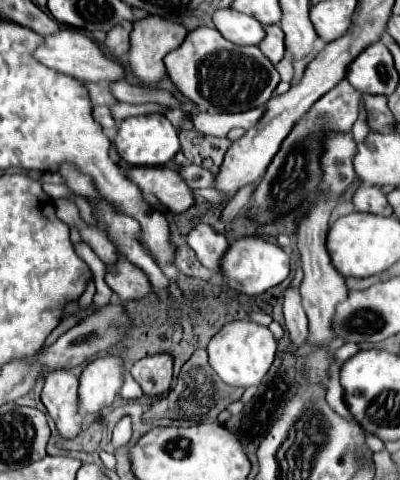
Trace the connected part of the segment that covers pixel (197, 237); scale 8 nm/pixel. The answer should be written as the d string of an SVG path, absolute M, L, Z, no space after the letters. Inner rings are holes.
M199 222L189 230L187 244L195 250L195 254L203 266L219 272L219 260L229 246L229 242L223 234L213 230L209 224Z

